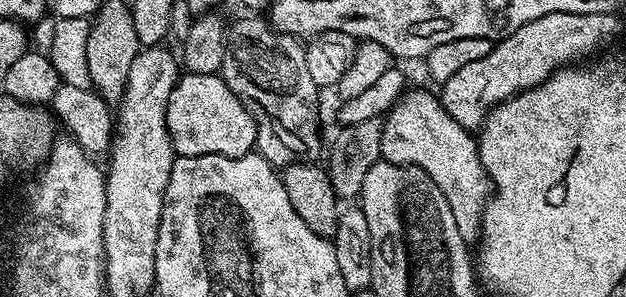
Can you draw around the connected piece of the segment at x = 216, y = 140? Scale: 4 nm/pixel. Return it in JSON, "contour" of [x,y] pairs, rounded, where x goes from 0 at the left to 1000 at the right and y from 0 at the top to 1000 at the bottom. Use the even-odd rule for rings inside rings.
{"contour":[[[286,253],[268,330],[265,421],[284,525],[398,525],[411,478],[414,421],[401,374],[355,269],[353,253]]]}

